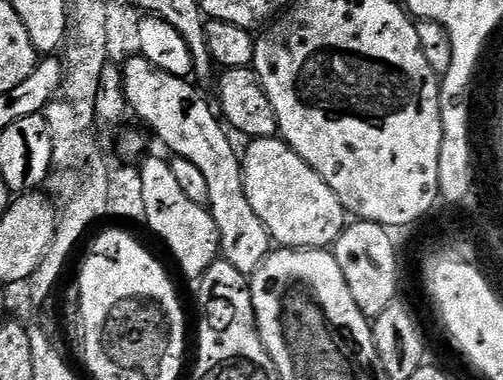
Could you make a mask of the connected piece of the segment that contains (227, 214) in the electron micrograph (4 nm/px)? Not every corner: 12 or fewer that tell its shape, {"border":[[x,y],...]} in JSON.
{"border":[[149,59],[121,65],[123,93],[205,174],[222,260],[254,273],[272,252],[224,122]]}

